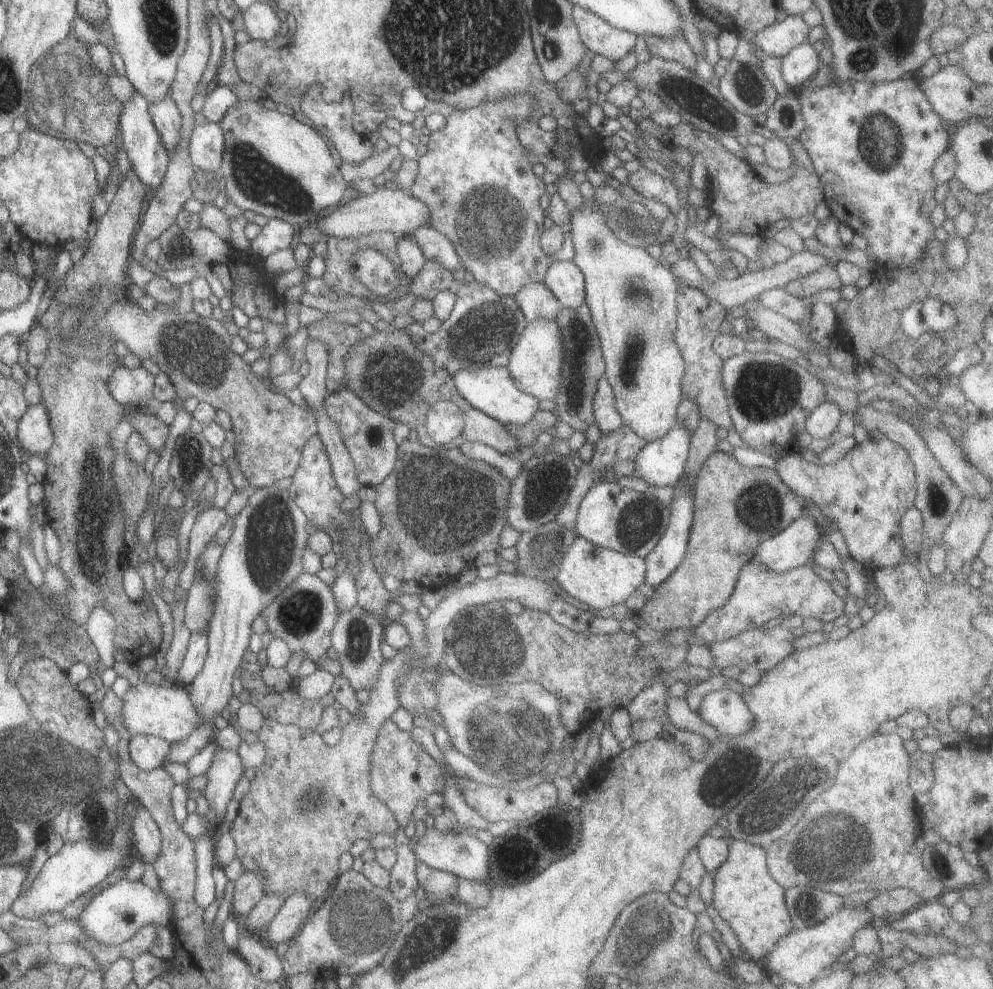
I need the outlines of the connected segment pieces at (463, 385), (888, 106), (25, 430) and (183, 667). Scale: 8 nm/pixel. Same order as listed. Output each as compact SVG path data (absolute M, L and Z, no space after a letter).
M476 366L473 370L461 370L450 375L459 396L473 408L490 416L502 425L522 425L535 414L540 401L534 396L515 388L505 367Z
M903 76L892 81L883 81L881 83L871 84L867 81L861 82L845 82L836 83L829 80L829 83L821 86L821 88L805 88L796 91L796 95L800 104L800 115L802 116L804 127L796 136L800 145L808 154L809 160L812 162L815 174L822 186L823 200L830 210L831 217L839 223L847 224L853 233L863 235L866 240L864 252L871 254L875 258L876 263L885 265L886 267L895 267L897 269L913 268L914 262L922 258L923 250L926 250L925 244L927 240L933 236L934 227L929 221L931 210L935 208L937 202L934 199L934 190L937 186L931 174L932 164L940 154L943 154L949 146L949 136L945 129L945 124L934 113L925 95L918 87L917 80L911 76Z
M41 402L27 407L16 430L16 443L21 450L43 456L52 443L52 430Z
M206 632L190 633L186 649L176 672L175 683L187 687L201 670L207 652Z

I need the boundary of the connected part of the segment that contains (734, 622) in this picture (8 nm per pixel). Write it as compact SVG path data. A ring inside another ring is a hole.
M751 559L741 567L727 602L712 610L691 632L695 640L704 640L709 645L727 640L743 631L761 628L769 620L779 620L787 614L802 618L811 616L821 623L832 621L843 613L843 606L843 599L835 595L826 580L815 574L810 562L785 572L774 573Z

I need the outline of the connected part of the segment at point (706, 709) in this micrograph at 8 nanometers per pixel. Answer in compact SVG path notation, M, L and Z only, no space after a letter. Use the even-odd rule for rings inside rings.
M723 686L704 695L699 701L697 714L721 735L737 737L754 725L753 715L740 694Z

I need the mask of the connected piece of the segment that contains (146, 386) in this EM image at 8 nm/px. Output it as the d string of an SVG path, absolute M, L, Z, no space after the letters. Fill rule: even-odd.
M115 364L107 381L107 390L111 398L124 407L153 408L152 396L154 376L143 367L128 369Z

